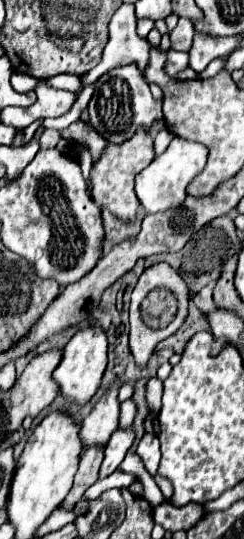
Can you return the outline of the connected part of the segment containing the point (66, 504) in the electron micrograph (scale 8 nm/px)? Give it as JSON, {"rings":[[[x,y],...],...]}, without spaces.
{"rings":[[[94,446],[92,450],[86,450],[80,458],[80,468],[74,476],[74,486],[70,490],[70,494],[66,496],[66,500],[60,504],[60,510],[72,510],[76,506],[76,502],[84,496],[84,492],[98,480],[98,468],[100,468],[100,458],[104,458],[102,448]]]}

